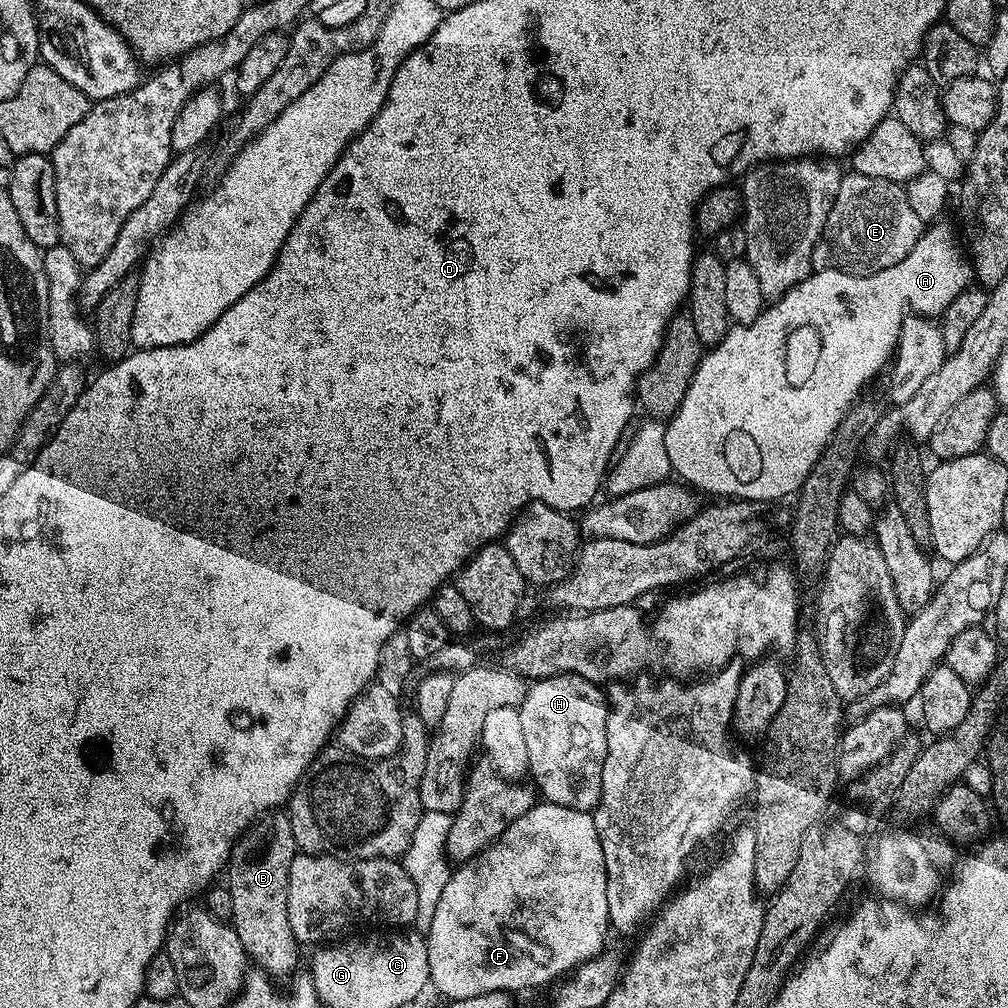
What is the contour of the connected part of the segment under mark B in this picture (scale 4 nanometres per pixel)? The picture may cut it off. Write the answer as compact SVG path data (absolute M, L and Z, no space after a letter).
M273 810L259 817L233 844L226 868L226 887L234 902L230 923L248 953L249 961L256 963L257 960L263 971L277 977L295 973L302 952L301 945L294 938L294 930L290 930L290 914L286 914L288 871L290 862L294 862L297 855L290 818L283 811Z

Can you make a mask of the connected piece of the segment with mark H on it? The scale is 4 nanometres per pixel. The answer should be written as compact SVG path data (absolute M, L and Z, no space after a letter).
M567 672L561 676L548 676L545 680L529 683L526 698L518 706L522 718L522 731L526 741L526 758L530 780L547 803L566 806L574 810L592 812L602 794L602 766L606 758L606 718L608 701L601 685L595 680Z

